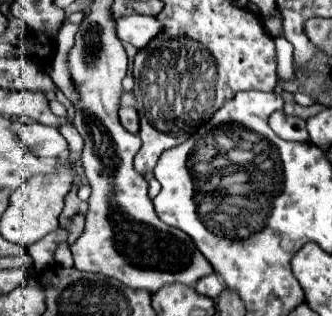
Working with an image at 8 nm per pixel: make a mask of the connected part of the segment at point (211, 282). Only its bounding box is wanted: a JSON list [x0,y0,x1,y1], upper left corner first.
[195,272,223,298]

